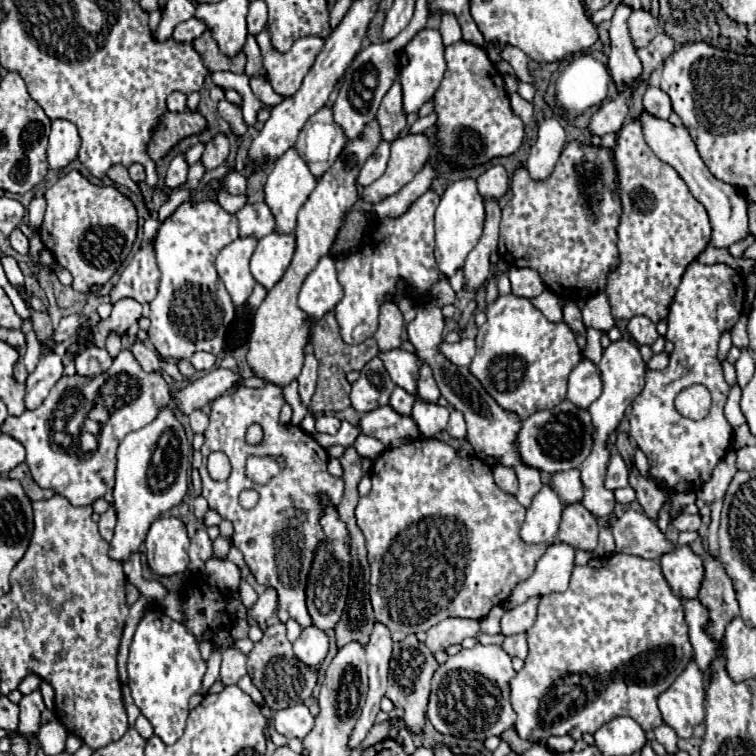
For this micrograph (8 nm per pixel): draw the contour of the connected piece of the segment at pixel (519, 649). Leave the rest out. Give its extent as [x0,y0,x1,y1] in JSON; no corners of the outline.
[501,634,527,658]

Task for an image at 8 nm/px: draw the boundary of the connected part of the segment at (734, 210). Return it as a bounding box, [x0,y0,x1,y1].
[637,110,749,248]

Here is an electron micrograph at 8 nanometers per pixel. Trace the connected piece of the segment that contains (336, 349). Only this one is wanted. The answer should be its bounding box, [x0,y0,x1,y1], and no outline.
[311,312,379,414]

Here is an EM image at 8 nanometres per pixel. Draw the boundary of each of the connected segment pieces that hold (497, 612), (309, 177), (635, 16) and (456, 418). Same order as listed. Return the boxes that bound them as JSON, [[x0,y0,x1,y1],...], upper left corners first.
[[481,606,503,634],[265,148,317,234],[629,10,657,48],[445,410,467,440]]

